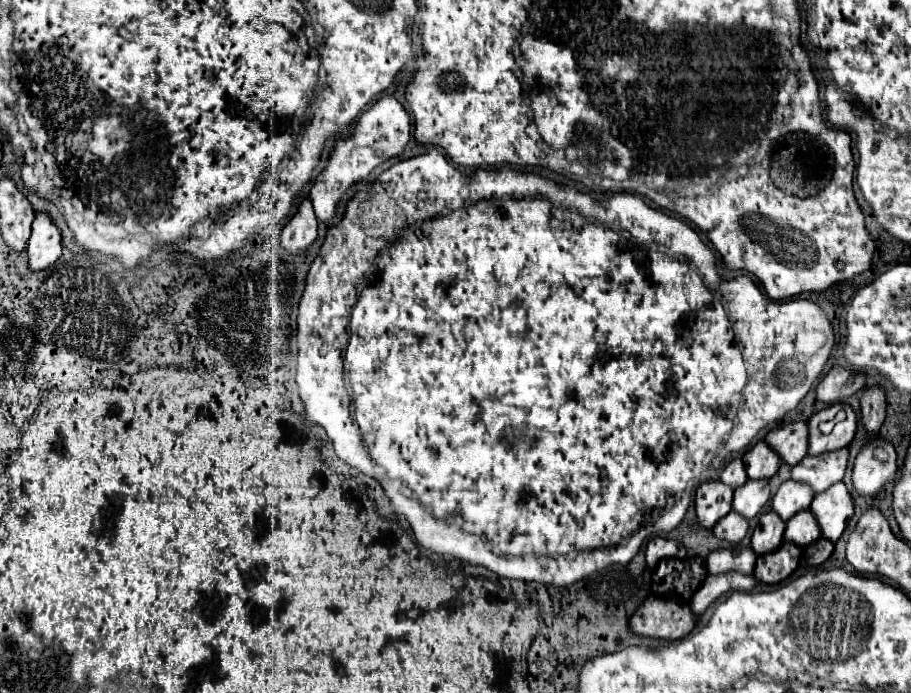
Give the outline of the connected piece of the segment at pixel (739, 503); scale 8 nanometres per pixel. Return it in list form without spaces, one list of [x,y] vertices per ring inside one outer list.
[[[746,480],[746,484],[734,488],[732,508],[744,518],[754,518],[770,500],[768,480]]]

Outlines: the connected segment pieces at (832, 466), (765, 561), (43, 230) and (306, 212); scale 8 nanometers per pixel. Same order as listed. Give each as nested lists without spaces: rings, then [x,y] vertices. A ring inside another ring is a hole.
[[[840,448],[818,456],[806,454],[798,464],[792,466],[792,478],[796,482],[806,482],[814,488],[814,492],[820,492],[844,478],[846,464],[848,448]]]
[[[782,542],[776,550],[758,556],[754,576],[766,584],[778,584],[786,580],[798,566],[802,548],[792,542]]]
[[[36,212],[32,236],[28,240],[28,256],[32,270],[44,270],[62,254],[62,234],[48,212]]]
[[[304,198],[298,206],[298,212],[288,220],[288,224],[282,228],[280,242],[290,254],[298,254],[300,250],[308,248],[316,240],[316,214],[312,208],[310,198]]]

